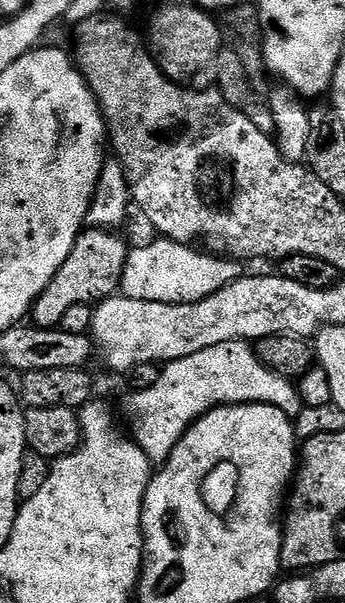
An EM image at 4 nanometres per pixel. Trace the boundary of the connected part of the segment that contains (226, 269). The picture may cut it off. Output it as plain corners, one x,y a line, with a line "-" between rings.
155,238
152,244
143,244
140,248
132,247
127,253
127,265
123,271
122,295
153,302
196,304
239,279
241,269
236,261
195,250
194,247
166,238

